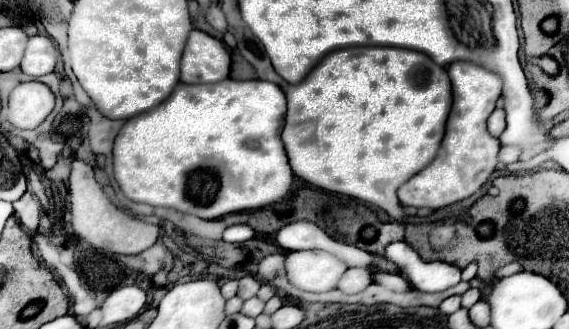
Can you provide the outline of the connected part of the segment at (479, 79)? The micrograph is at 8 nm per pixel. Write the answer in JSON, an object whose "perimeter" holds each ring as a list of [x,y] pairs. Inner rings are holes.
{"perimeter":[[[454,62],[446,70],[452,82],[452,110],[446,120],[446,134],[434,162],[398,188],[402,206],[438,210],[466,200],[484,186],[498,166],[500,142],[488,134],[486,120],[496,108],[502,80],[494,72],[470,62]]]}

